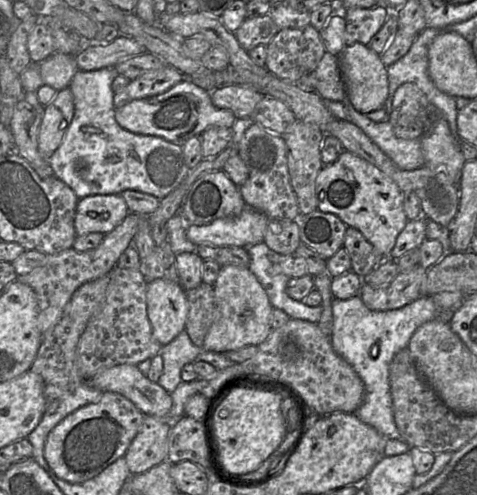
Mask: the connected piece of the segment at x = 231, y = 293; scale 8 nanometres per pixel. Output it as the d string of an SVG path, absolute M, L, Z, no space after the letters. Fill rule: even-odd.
M228 265L221 267L214 284L214 321L205 337L202 348L207 351L225 353L245 346L258 346L272 333L273 306L249 268Z

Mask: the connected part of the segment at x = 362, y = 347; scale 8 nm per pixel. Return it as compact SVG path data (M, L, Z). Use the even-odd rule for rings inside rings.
M359 295L346 300L334 298L332 301L332 313L333 330L331 343L333 349L341 358L352 366L364 384L364 400L355 411L355 415L362 422L374 427L383 436L386 434L392 435L393 403L389 383L389 366L393 357L400 350L408 347L411 337L421 325L433 319L450 322L454 313L439 310L431 296L421 296L414 302L400 309L373 311L366 307ZM374 345L379 347L379 354L376 358L372 358L370 355L371 348Z

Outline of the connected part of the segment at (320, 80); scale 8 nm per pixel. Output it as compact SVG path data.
M326 51L318 66L312 72L316 78L316 90L325 101L342 102L346 96L346 87L339 66L339 56Z

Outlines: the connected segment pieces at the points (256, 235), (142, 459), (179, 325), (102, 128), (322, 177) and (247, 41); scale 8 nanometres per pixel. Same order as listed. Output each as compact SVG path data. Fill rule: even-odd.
M245 207L235 217L219 218L205 225L189 225L186 234L197 246L249 248L264 241L269 219L264 213Z
M145 415L124 458L131 475L144 473L167 460L168 437L173 420Z
M167 279L148 283L146 305L153 336L162 346L185 330L188 301L180 283Z
M115 67L90 71L79 69L74 74L68 86L74 99L74 116L61 145L48 162L54 176L66 183L79 199L90 195L120 194L125 190L134 190L162 200L178 187L189 173L182 146L158 136L132 133L117 123L112 82L118 74Z
M346 150L334 163L320 170L316 197L319 211L335 214L347 227L359 230L380 257L390 257L398 235L408 222L403 208L404 192L398 185L376 166Z
M266 14L246 18L234 34L239 44L248 52L258 45L268 45L279 31L272 18Z

